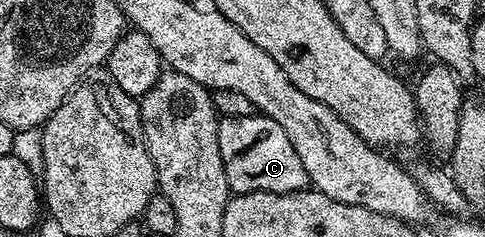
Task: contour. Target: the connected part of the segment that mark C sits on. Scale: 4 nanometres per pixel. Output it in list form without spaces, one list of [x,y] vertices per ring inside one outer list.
[[[222,117],[218,122],[218,142],[231,194],[256,191],[295,193],[310,185],[304,163],[300,163],[300,155],[296,155],[296,147],[292,147],[288,135],[284,135],[284,127],[271,117]]]

